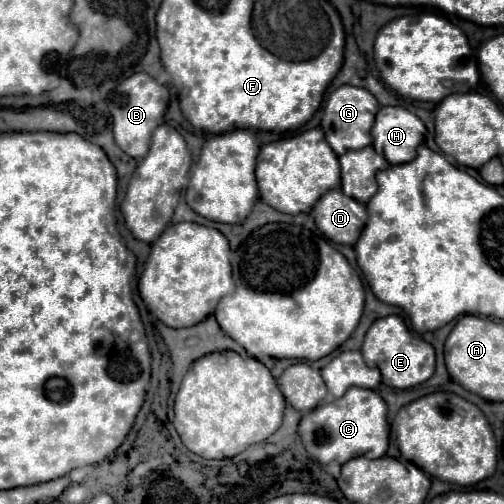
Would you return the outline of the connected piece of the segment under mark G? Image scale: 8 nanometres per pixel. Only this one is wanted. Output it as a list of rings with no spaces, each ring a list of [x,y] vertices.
[[[350,84],[340,86],[338,90],[334,90],[328,96],[326,106],[324,106],[322,130],[326,134],[328,144],[332,146],[332,150],[338,156],[342,156],[342,152],[346,152],[346,150],[358,150],[358,148],[364,148],[364,146],[372,144],[370,130],[372,130],[374,116],[378,112],[378,108],[380,108],[378,100],[368,90],[358,88],[358,86],[350,86]]]

